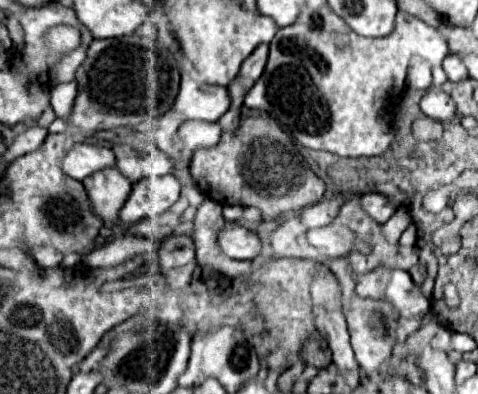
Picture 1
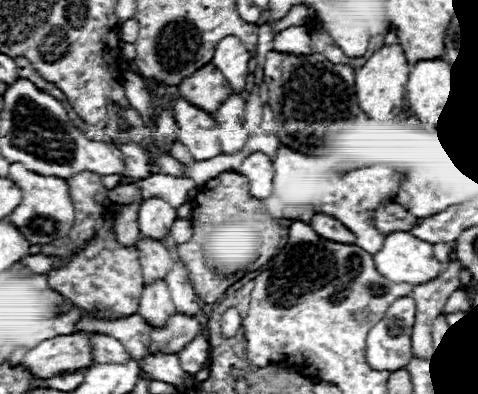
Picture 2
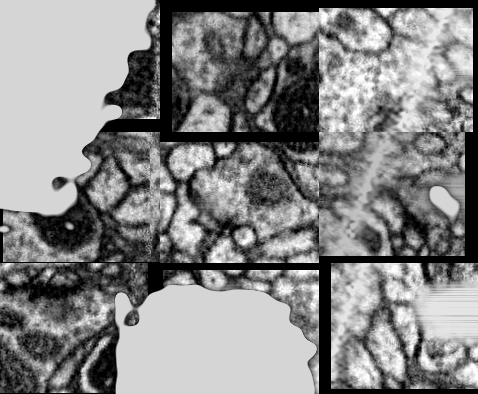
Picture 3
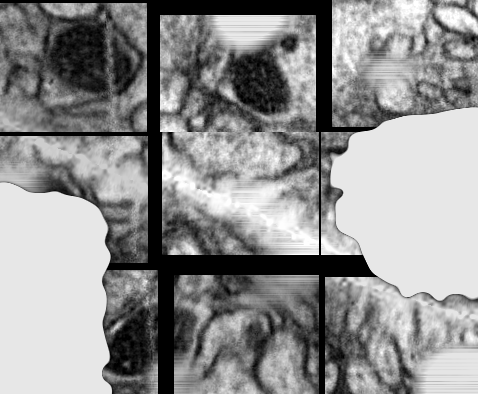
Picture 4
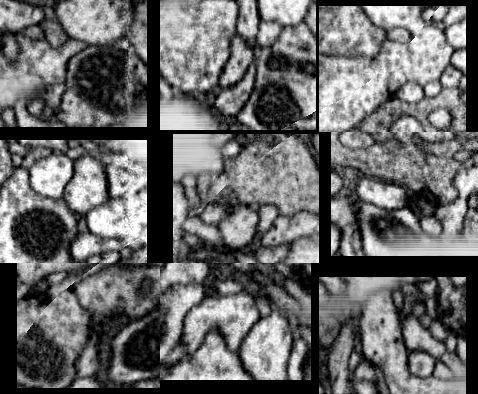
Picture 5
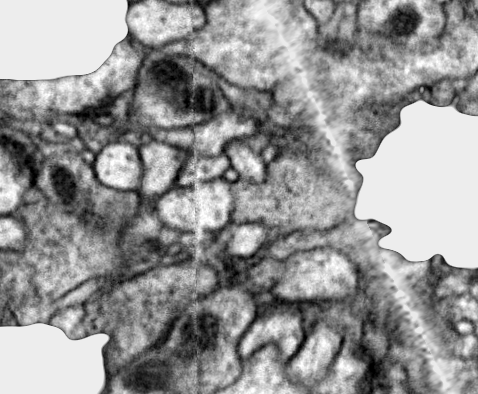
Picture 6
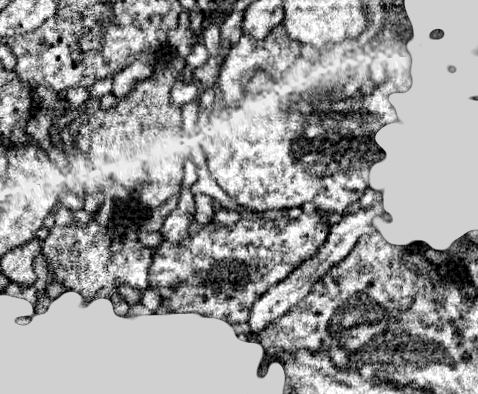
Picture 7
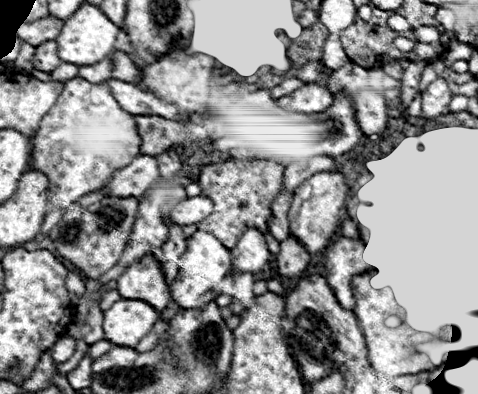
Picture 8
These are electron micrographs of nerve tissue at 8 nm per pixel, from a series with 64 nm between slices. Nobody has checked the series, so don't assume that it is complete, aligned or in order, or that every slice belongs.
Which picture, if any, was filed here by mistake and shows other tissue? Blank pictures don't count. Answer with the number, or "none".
7

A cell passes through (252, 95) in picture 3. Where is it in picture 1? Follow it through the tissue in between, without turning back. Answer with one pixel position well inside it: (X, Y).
(255, 63)

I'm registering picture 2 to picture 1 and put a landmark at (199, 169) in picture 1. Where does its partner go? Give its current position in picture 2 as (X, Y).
(227, 179)

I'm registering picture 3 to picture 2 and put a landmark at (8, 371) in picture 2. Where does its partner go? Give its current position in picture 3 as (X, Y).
(398, 382)

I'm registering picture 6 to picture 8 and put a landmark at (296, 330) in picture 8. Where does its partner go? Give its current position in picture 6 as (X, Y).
(196, 317)

